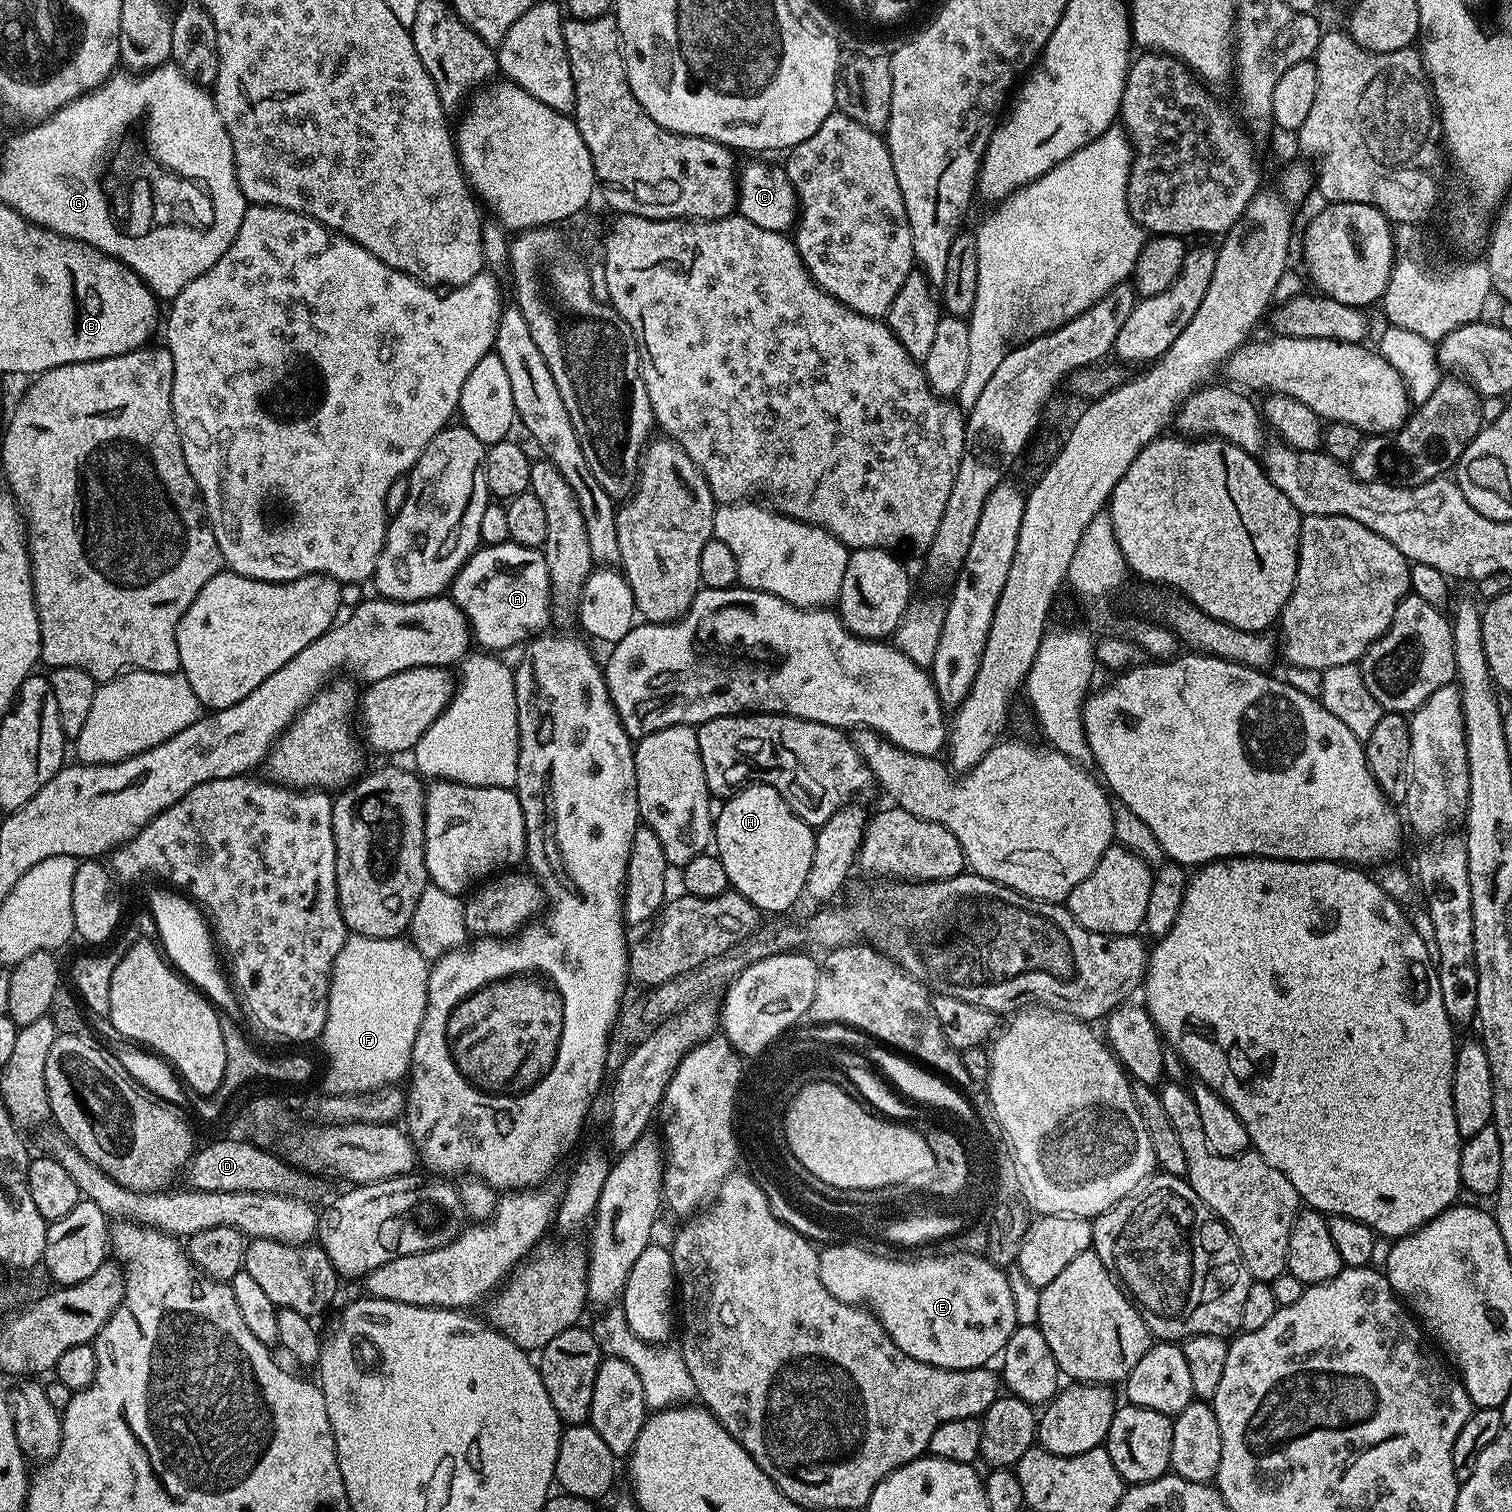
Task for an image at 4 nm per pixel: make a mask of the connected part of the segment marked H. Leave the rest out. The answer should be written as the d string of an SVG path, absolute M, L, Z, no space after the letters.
M749 784L731 795L719 805L714 816L714 852L722 866L726 866L728 883L735 891L746 897L761 913L784 912L796 904L799 896L805 895L806 874L812 869L816 832L813 825L805 822L792 810L769 784Z

